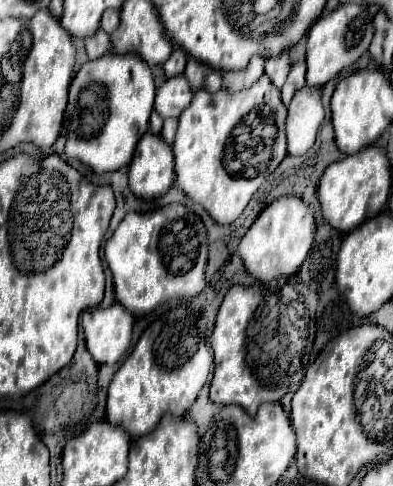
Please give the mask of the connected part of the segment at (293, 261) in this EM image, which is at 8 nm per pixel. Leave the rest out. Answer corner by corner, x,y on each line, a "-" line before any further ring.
280,197
272,201
240,239
238,253
246,271
262,283
282,275
294,275
308,257
308,251
314,243
314,229
314,209
308,207
300,197

